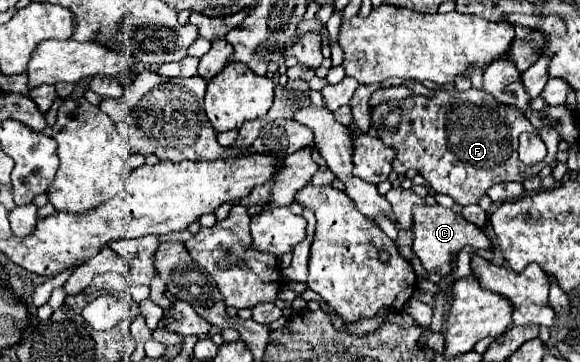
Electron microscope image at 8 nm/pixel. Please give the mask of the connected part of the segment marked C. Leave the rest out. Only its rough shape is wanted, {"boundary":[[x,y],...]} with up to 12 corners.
{"boundary":[[442,206],[414,208],[414,252],[430,274],[448,276],[464,246],[488,236]]}

